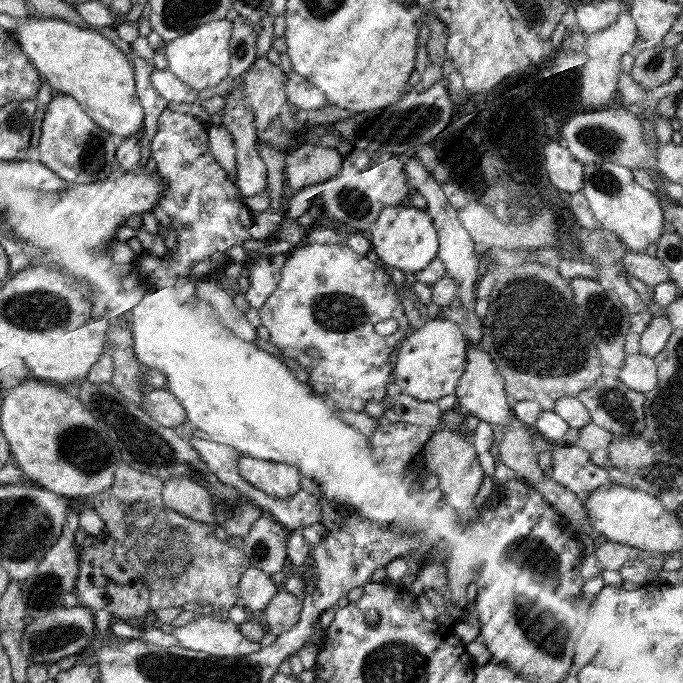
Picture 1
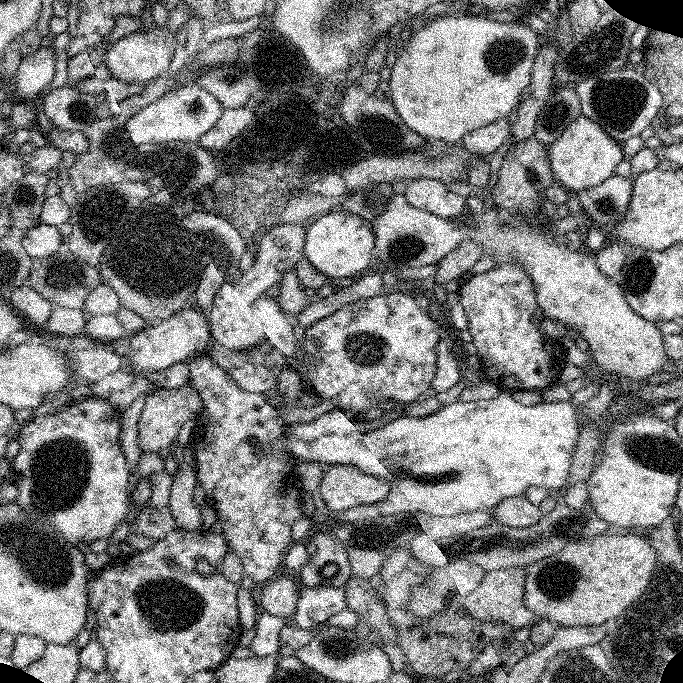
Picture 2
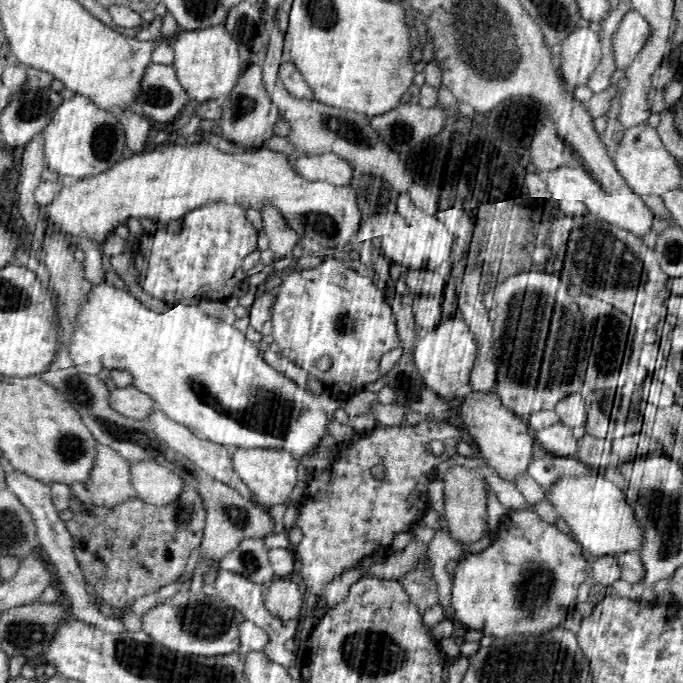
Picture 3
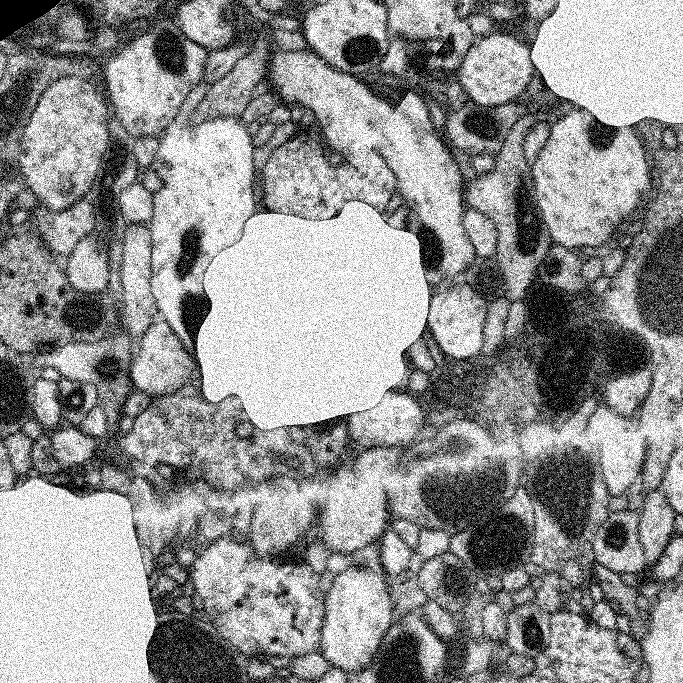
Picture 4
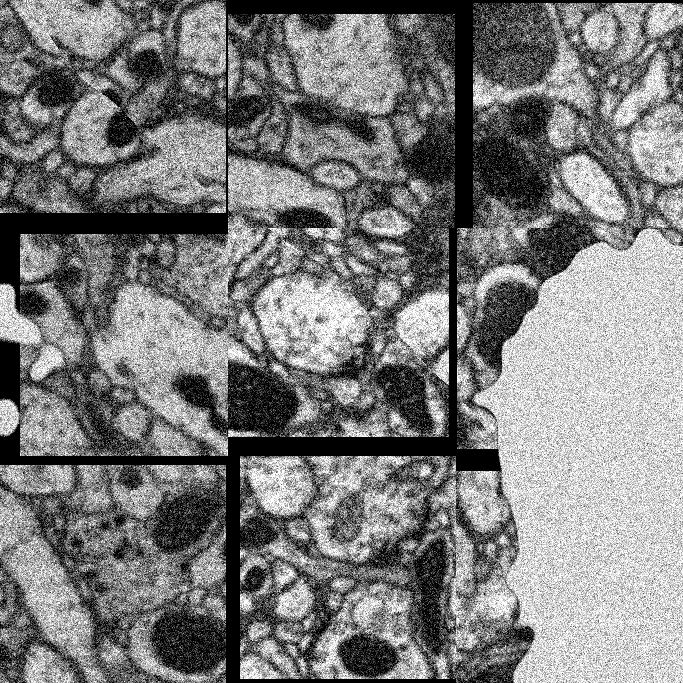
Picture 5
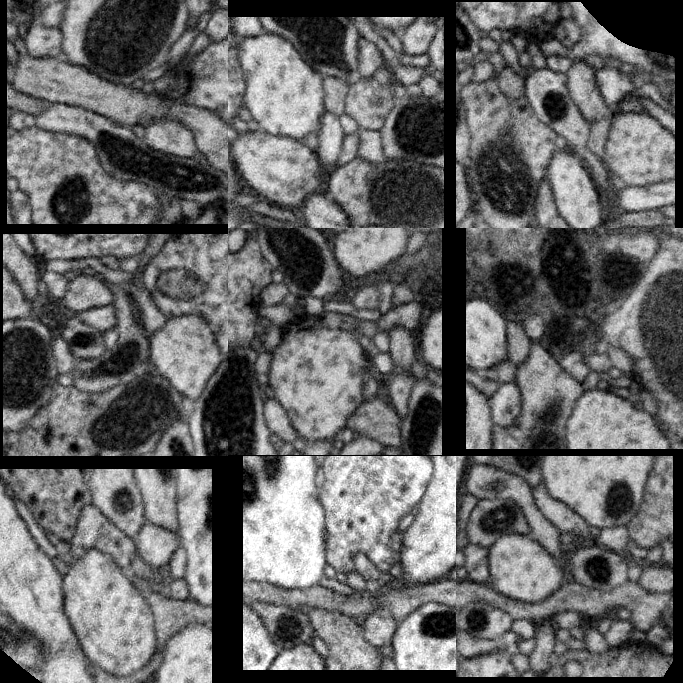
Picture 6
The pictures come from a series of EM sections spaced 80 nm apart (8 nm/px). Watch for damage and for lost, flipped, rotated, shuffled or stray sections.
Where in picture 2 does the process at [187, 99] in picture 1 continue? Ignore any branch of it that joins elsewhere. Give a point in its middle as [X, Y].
[608, 203]

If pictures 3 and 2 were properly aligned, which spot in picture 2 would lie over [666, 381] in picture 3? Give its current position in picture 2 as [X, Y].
[33, 228]

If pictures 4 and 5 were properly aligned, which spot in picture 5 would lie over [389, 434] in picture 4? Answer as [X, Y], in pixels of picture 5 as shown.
[438, 332]

